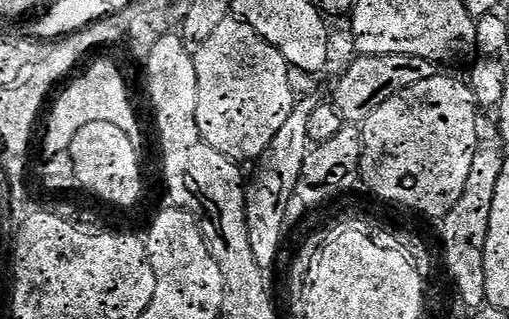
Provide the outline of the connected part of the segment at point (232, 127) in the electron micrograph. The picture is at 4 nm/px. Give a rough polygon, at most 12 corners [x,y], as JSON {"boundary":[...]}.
{"boundary":[[241,18],[192,55],[196,128],[261,158],[294,108],[291,66]]}

